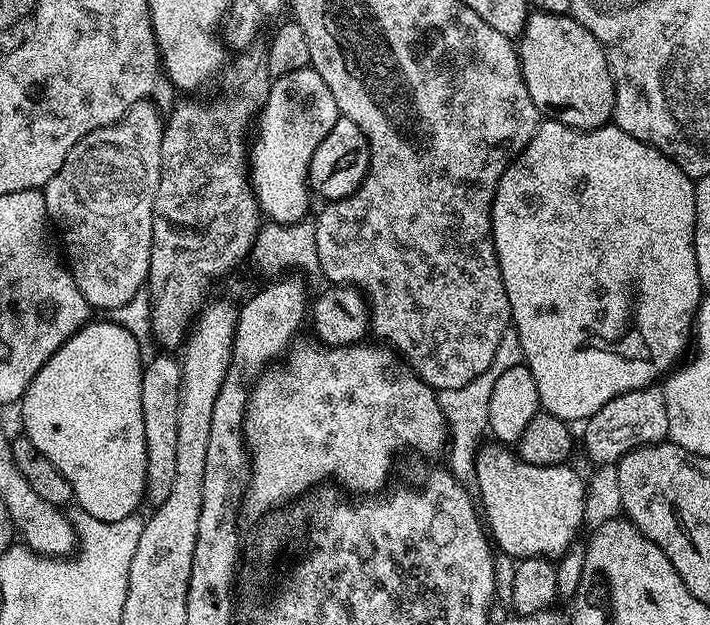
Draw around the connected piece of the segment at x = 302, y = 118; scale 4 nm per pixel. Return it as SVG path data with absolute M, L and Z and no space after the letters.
M312 67L294 70L294 74L286 74L273 79L272 89L266 98L264 107L258 113L260 129L256 132L256 141L250 144L250 179L252 193L260 204L260 211L273 224L297 224L305 219L308 213L308 167L314 158L314 150L330 134L334 122L340 119L340 111L334 102L334 94L330 94L330 86L322 82L322 78Z

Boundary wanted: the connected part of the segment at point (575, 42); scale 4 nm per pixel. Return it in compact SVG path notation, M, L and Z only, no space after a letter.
M533 11L524 26L524 33L518 38L518 55L526 90L530 90L534 106L547 119L579 128L582 132L602 128L612 120L612 111L616 109L616 91L604 46L596 41L590 30L586 30L586 26L579 24L570 14Z

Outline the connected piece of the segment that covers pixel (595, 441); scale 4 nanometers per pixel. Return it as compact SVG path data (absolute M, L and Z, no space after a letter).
M660 386L639 388L621 396L615 396L602 410L588 417L584 428L584 448L587 459L593 465L615 465L627 452L645 448L647 444L658 444L668 440L668 419L666 418L666 398Z

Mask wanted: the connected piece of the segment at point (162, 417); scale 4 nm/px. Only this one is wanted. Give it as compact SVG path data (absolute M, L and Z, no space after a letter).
M160 354L144 364L142 374L142 426L146 446L146 478L144 495L149 505L155 506L170 498L174 483L178 447L178 402L182 386L180 360L172 354Z

